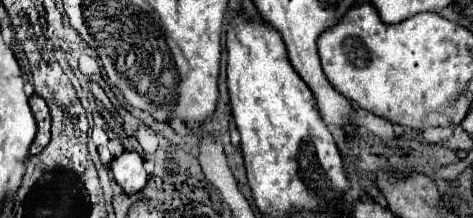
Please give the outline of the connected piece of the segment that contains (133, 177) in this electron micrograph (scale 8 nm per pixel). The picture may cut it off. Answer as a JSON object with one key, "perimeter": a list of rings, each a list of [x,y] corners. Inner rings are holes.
{"perimeter":[[[129,150],[113,158],[111,170],[113,170],[113,178],[127,194],[135,194],[143,190],[149,178],[149,174],[143,168],[143,158],[137,152],[129,152]]]}

